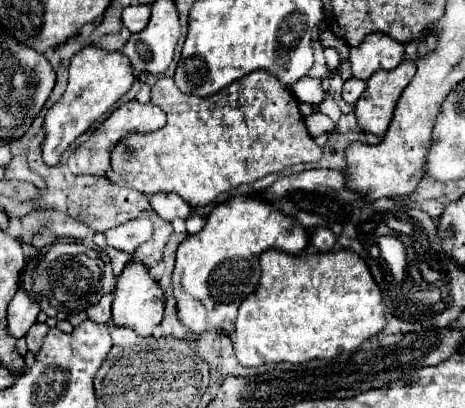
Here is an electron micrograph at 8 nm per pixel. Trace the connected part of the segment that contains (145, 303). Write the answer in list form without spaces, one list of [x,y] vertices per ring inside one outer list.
[[[129,263],[123,273],[117,277],[117,287],[113,291],[113,307],[111,307],[111,323],[115,327],[127,327],[133,329],[137,335],[149,337],[153,335],[153,329],[161,323],[163,319],[163,309],[165,309],[165,297],[163,289],[159,287],[157,281],[153,281],[147,273],[147,269],[139,263]]]

